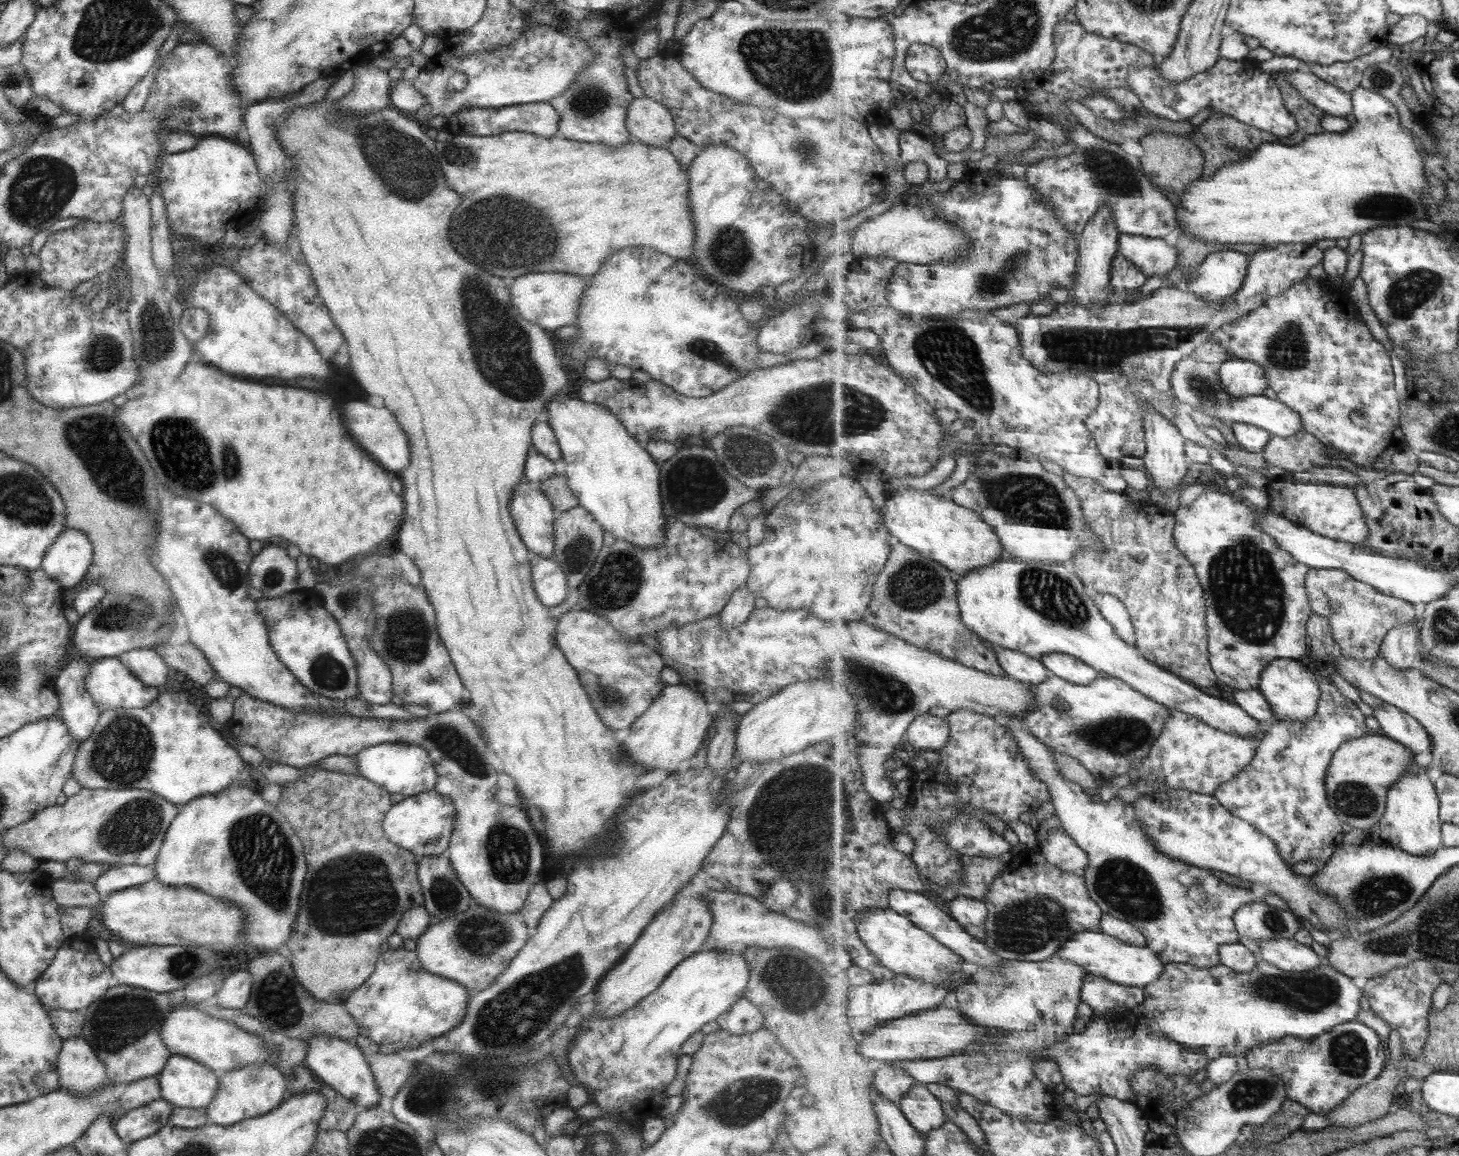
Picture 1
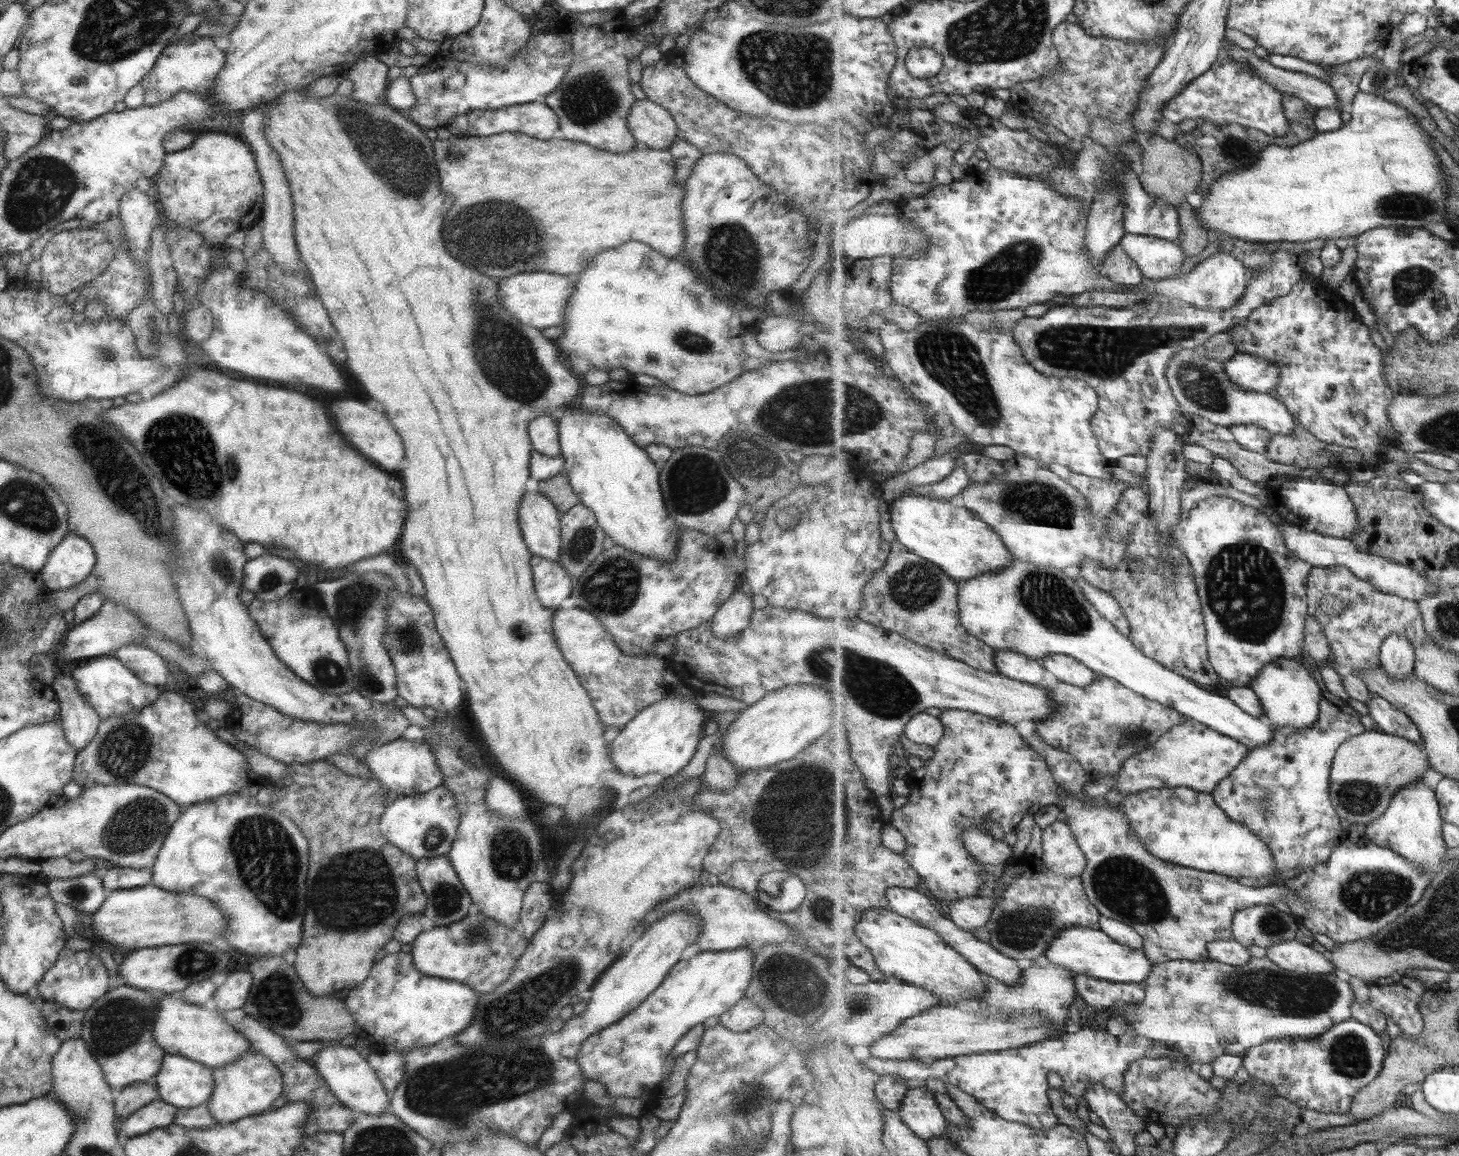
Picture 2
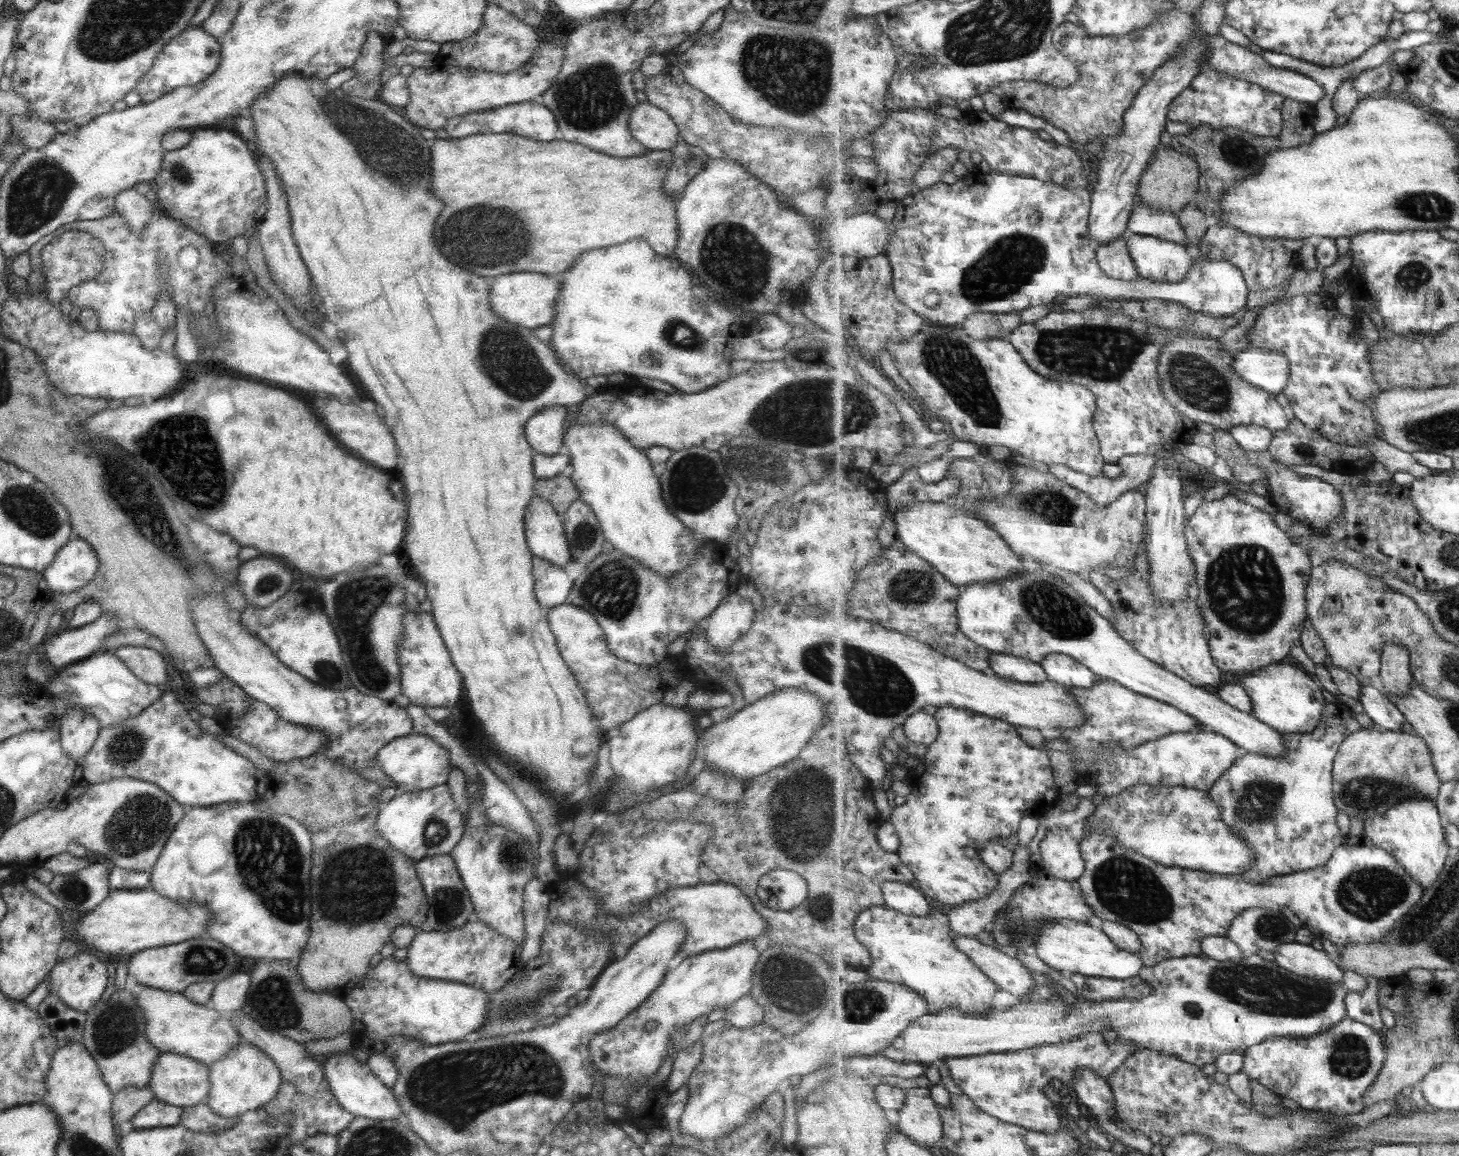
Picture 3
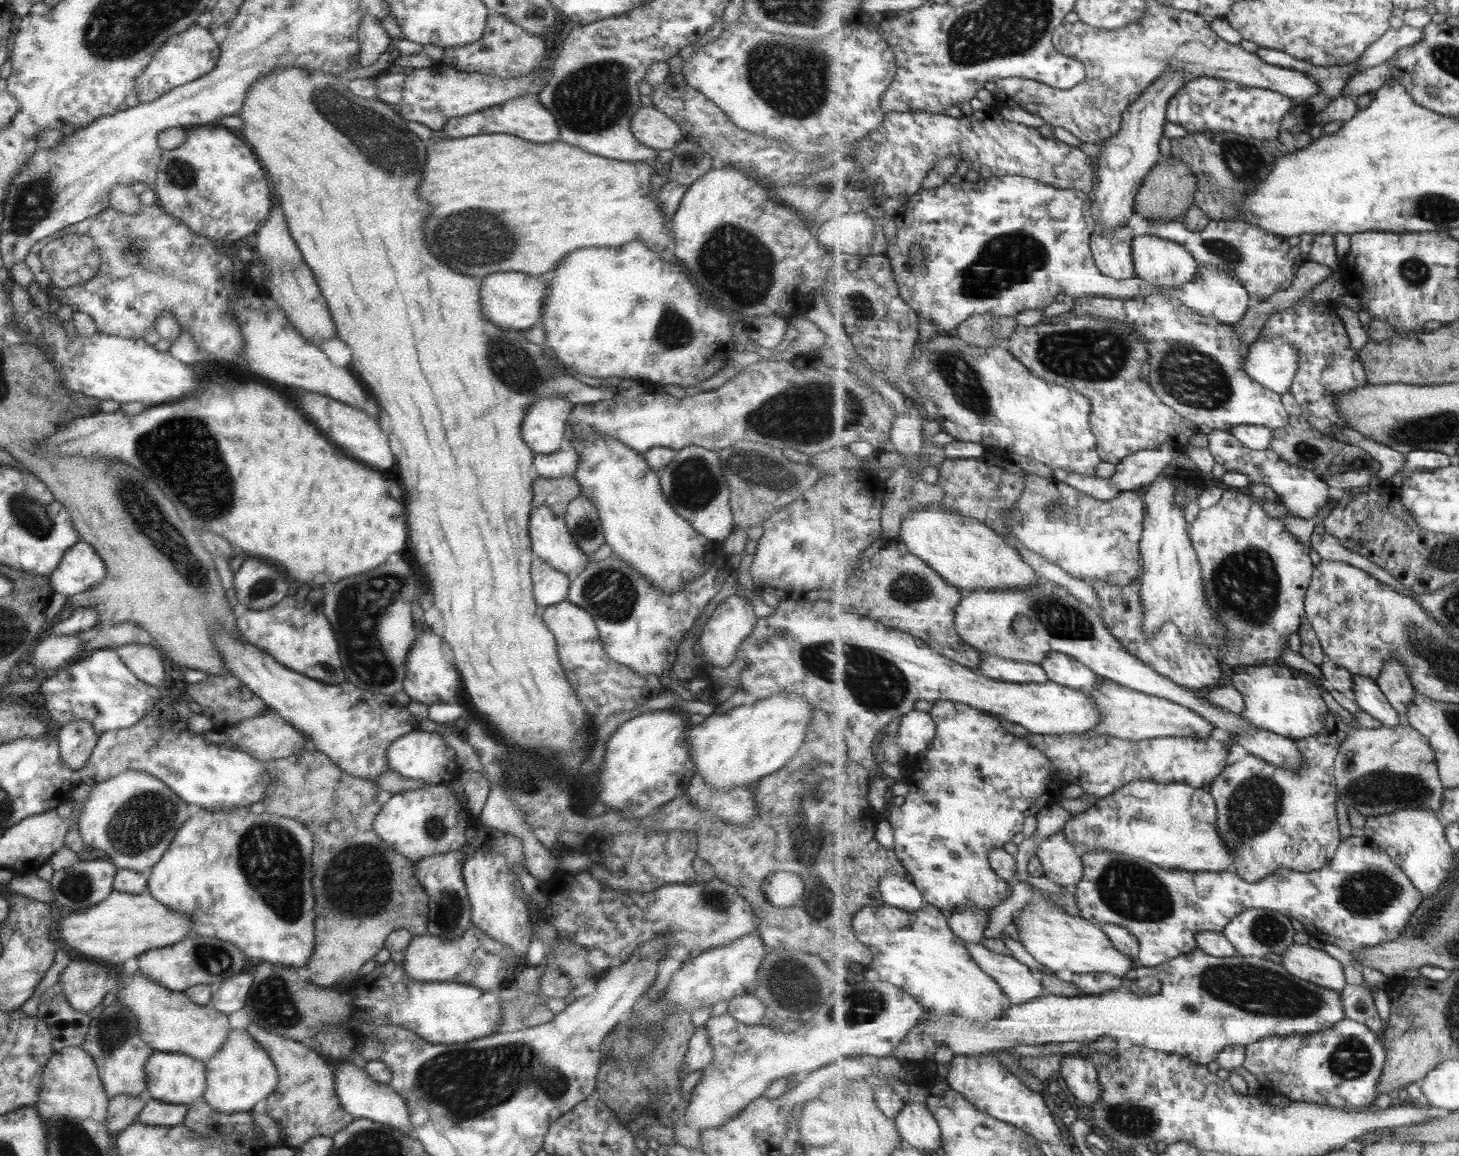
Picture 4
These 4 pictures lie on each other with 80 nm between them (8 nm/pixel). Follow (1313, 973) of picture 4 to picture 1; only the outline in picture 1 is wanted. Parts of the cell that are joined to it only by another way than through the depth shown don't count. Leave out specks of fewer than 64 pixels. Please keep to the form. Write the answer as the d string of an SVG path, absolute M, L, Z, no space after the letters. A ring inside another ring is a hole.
M1263 939L1259 942L1259 959L1288 972L1307 972L1323 967L1328 961L1319 958L1313 948L1295 939Z

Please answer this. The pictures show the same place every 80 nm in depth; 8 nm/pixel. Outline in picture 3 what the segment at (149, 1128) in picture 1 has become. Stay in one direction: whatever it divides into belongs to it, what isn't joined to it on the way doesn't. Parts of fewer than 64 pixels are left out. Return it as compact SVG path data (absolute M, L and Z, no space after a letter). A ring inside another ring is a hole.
M155 1098L150 1101L130 1118L133 1129L169 1127L180 1121L182 1108L164 1104Z

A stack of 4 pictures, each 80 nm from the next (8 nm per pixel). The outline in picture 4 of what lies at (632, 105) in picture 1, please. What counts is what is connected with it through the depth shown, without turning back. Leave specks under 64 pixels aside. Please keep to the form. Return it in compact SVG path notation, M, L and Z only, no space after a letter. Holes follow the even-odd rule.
M642 106L630 118L631 134L647 149L672 149L683 140L678 124L654 107Z

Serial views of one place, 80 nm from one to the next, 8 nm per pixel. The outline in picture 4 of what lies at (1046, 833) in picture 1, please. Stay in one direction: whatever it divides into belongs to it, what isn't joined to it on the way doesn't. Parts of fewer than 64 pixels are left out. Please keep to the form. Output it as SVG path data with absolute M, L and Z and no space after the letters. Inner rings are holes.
M1063 832L1046 837L1038 851L1044 876L1060 887L1071 887L1082 882L1085 866L1075 847Z

